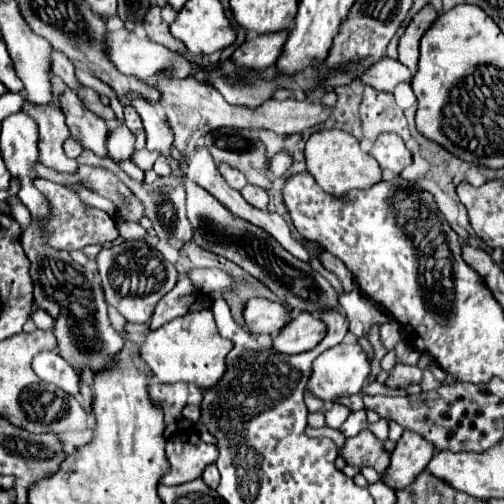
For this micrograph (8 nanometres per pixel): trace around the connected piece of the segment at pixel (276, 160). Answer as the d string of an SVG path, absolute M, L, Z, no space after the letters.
M282 151L282 153L274 155L274 157L270 159L270 177L276 179L276 177L286 175L288 169L290 169L290 165L292 165L292 157L290 157L288 151Z

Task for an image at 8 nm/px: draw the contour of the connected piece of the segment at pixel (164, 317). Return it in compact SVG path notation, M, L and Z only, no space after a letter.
M186 277L178 279L176 287L166 295L166 299L156 305L156 311L150 321L150 329L158 329L168 321L172 321L180 315L186 315L188 307L194 303L194 299L196 299L196 295L194 295L188 279Z

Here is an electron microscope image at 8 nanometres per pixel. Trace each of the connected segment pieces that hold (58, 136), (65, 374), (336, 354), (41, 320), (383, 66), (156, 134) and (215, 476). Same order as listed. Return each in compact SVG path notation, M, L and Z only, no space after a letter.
M56 101L56 107L40 107L40 111L36 111L36 107L28 107L28 103L24 103L22 111L32 115L38 123L40 163L46 167L52 167L56 171L76 173L78 163L74 159L68 159L62 149L62 143L68 139L70 131L64 123L64 113L60 111L60 101Z
M44 351L44 353L36 355L32 367L34 367L34 373L40 379L44 379L46 383L54 383L56 387L68 391L70 395L78 395L78 391L80 391L80 375L56 351L48 351L48 353Z
M340 343L336 347L324 351L314 361L308 387L322 401L334 401L336 397L348 397L348 395L360 393L368 375L370 375L370 361L368 361L366 351L358 343Z
M36 309L36 311L34 311L34 315L32 315L32 319L34 319L34 323L38 325L38 329L52 329L52 327L54 327L52 317L50 317L46 311Z
M388 57L376 63L376 67L372 67L372 71L364 73L362 77L362 83L384 93L392 93L398 83L410 83L410 81L412 81L412 73L400 61Z
M134 99L132 107L142 117L142 123L144 123L144 129L146 129L146 137L148 137L146 149L148 151L162 151L162 153L166 153L164 157L170 161L172 169L176 171L178 163L168 155L168 151L172 147L172 141L174 141L174 135L168 129L162 111L158 107L152 107L152 103L144 103L144 99Z
M212 465L212 467L206 467L206 469L204 469L204 475L202 475L202 479L204 479L204 483L206 483L210 489L216 489L216 487L218 487L218 483L220 483L220 473L218 473L216 465Z

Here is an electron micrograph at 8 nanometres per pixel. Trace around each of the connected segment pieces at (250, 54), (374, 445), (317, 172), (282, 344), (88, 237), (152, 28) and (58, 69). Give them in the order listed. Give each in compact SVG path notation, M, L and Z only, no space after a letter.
M288 29L278 33L264 33L264 35L250 35L232 55L240 67L256 67L264 69L270 67L282 53L284 43L288 39Z
M360 431L356 437L346 439L344 447L338 451L338 455L348 465L354 465L358 469L374 467L380 477L384 477L388 463L390 463L390 453L384 451L382 441L376 439L370 431Z
M320 131L314 133L306 143L306 165L308 173L316 179L316 183L330 195L342 197L352 189L370 189L372 185L380 183L382 171L368 153L360 149L360 143L356 137L352 137L346 131Z
M300 313L294 317L284 331L274 339L274 349L286 355L296 355L314 349L326 335L326 325L314 319L310 313Z
M40 177L34 180L34 185L46 195L46 199L50 199L52 205L52 215L44 221L44 231L48 233L48 243L52 247L74 251L88 245L104 245L106 241L114 241L118 237L116 221L108 213L82 203L74 191Z
M152 7L152 11L148 11L148 19L144 21L144 29L146 29L146 35L150 41L154 43L160 43L172 51L178 51L178 53L184 53L186 47L184 43L180 43L178 39L174 39L168 31L168 23L162 21L160 17L160 7Z
M52 51L52 73L60 77L70 89L80 89L82 83L74 75L74 65L66 55L60 55L60 51Z

